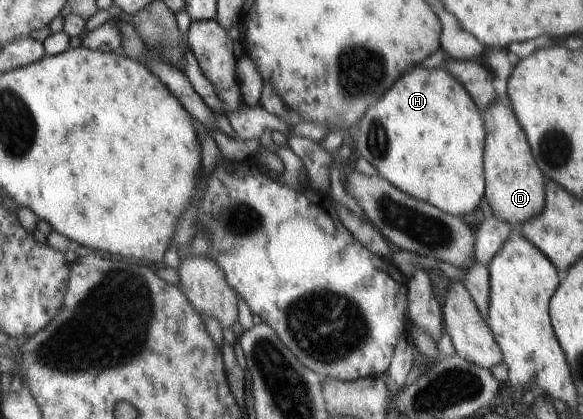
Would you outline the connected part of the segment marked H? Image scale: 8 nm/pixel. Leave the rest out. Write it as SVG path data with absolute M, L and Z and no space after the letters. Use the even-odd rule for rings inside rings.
M420 65L420 67L414 69L412 73L404 75L404 77L396 83L396 87L392 87L392 91L388 91L388 95L384 95L382 101L380 101L376 107L372 107L372 109L368 111L366 117L364 117L361 122L361 128L354 133L361 155L379 170L380 175L384 176L393 184L396 184L396 187L415 196L416 199L433 203L440 209L447 211L450 215L468 215L468 213L472 213L472 211L480 205L480 201L482 201L482 197L484 197L484 176L486 175L484 169L482 169L482 147L486 147L487 143L486 125L482 125L482 117L480 117L480 113L478 113L478 109L476 109L472 97L470 97L468 92L464 91L464 87L448 73L448 69L445 66L438 69L426 69L426 67Z

